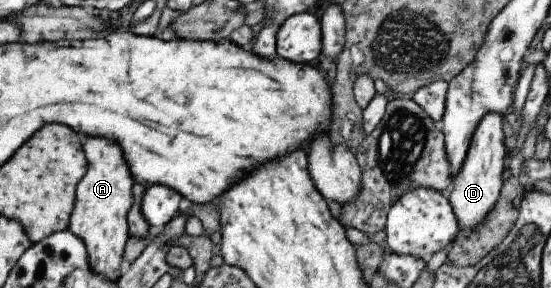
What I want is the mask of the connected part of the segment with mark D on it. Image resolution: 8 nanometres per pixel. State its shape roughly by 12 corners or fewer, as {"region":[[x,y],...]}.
{"region":[[480,118],[446,193],[459,229],[476,228],[505,171],[502,119]]}

